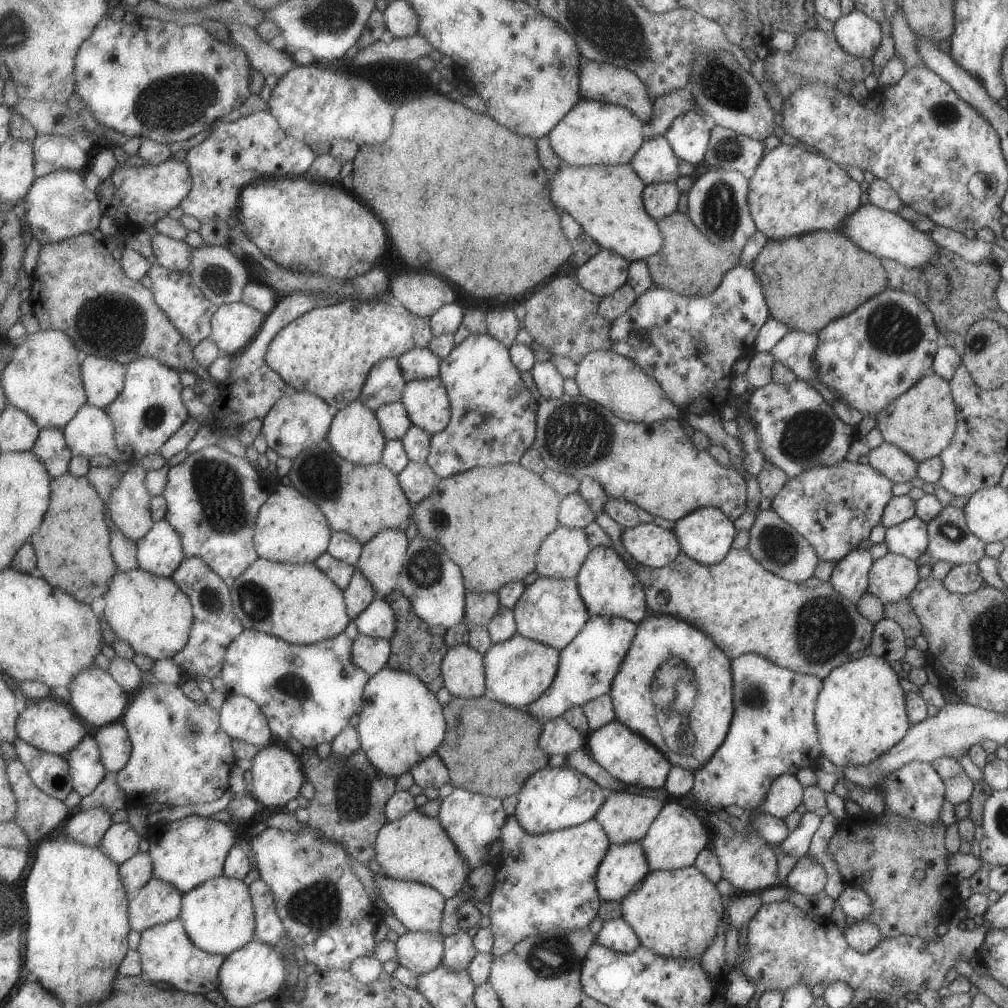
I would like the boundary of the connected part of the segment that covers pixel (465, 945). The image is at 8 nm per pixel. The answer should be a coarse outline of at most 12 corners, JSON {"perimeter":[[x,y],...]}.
{"perimeter":[[472,932],[442,938],[441,964],[465,971],[477,954]]}

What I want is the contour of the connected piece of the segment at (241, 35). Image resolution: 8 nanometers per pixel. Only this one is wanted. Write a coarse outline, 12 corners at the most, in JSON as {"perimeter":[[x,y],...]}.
{"perimeter":[[227,26],[250,66],[263,76],[281,76],[295,65],[254,28]]}

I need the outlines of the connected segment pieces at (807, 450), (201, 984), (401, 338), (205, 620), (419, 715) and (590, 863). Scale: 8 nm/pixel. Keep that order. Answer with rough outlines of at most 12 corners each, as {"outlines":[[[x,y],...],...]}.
{"outlines":[[[801,379],[747,402],[789,479],[845,460],[856,428]],[[181,918],[143,931],[149,980],[218,990],[227,958],[200,949]],[[385,298],[313,307],[270,340],[291,390],[339,410],[375,362],[425,348]],[[201,557],[172,579],[195,615],[172,659],[182,676],[222,676],[228,648],[245,630],[231,581]],[[383,667],[363,687],[357,734],[397,778],[443,742],[442,707]],[[507,816],[487,896],[493,957],[588,930],[610,842],[590,821],[540,835]]]}

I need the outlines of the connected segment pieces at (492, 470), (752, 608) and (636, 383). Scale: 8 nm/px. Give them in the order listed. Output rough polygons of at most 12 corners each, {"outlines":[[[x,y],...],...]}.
{"outlines":[[[519,466],[439,479],[418,534],[495,593],[535,570],[561,497]],[[745,549],[639,565],[651,615],[824,679],[874,623]],[[611,349],[576,364],[579,394],[638,423],[683,419],[659,384]]]}

